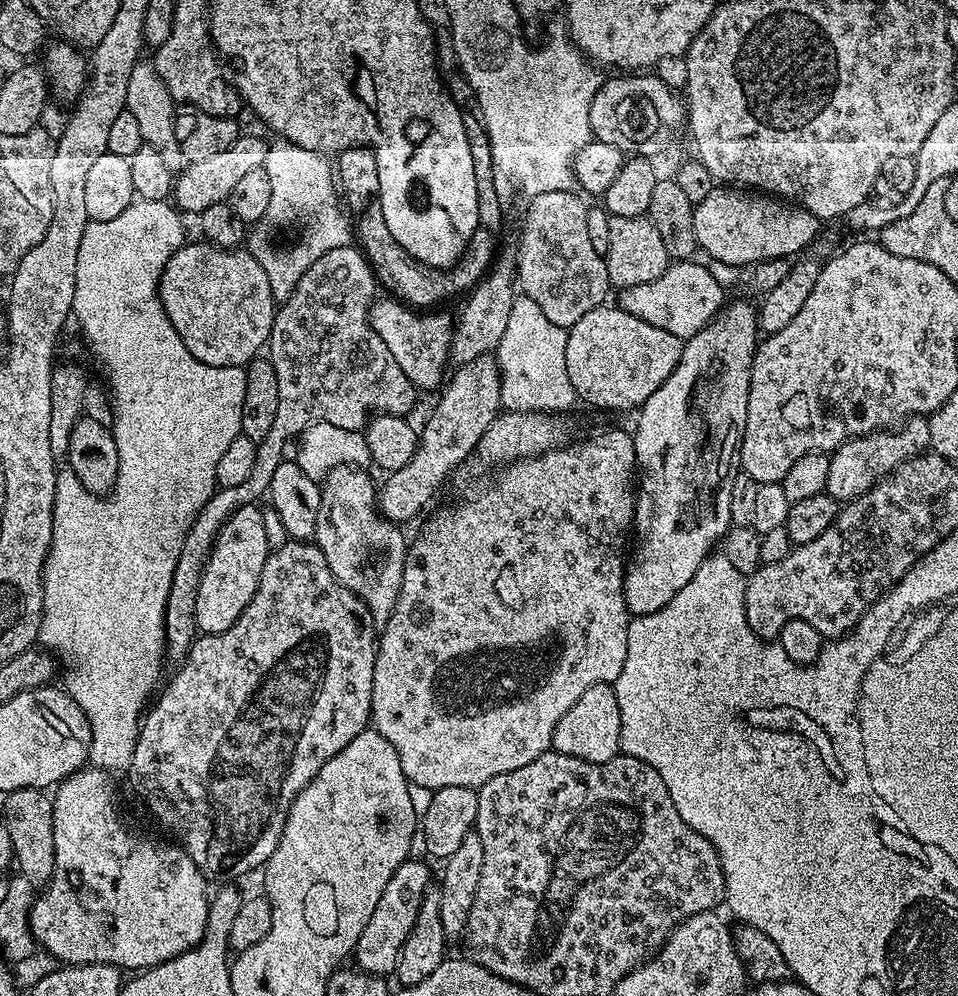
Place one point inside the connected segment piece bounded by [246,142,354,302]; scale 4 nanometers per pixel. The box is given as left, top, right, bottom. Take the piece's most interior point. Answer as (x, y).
(303, 190)

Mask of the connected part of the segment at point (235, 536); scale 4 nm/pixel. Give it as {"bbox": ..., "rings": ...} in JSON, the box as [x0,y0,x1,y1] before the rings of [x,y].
{"bbox":[196,504,270,633],"rings":[[[248,504],[235,512],[222,526],[214,550],[204,567],[202,582],[198,586],[196,626],[201,633],[230,630],[234,622],[250,606],[254,590],[258,590],[258,578],[262,578],[262,566],[270,554],[266,542],[266,522],[262,522],[262,511],[256,504]]]}

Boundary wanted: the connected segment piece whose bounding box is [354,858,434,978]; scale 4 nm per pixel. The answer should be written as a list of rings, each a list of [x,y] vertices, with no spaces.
[[[409,858],[394,870],[390,882],[386,882],[386,890],[382,890],[382,898],[378,898],[378,906],[374,906],[374,914],[370,914],[370,922],[366,922],[366,930],[356,943],[354,953],[355,967],[371,976],[391,977],[396,971],[396,963],[400,957],[402,946],[414,930],[414,918],[418,918],[418,910],[422,906],[424,896],[430,891],[430,883],[434,876],[420,860]]]

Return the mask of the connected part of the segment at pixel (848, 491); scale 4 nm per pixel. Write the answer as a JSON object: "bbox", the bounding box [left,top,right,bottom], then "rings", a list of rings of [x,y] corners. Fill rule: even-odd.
{"bbox":[826,416,929,502],"rings":[[[928,416],[907,417],[895,430],[877,430],[867,436],[853,436],[831,453],[826,491],[841,502],[856,500],[869,492],[883,476],[894,471],[903,460],[921,455],[929,451],[929,448]]]}

